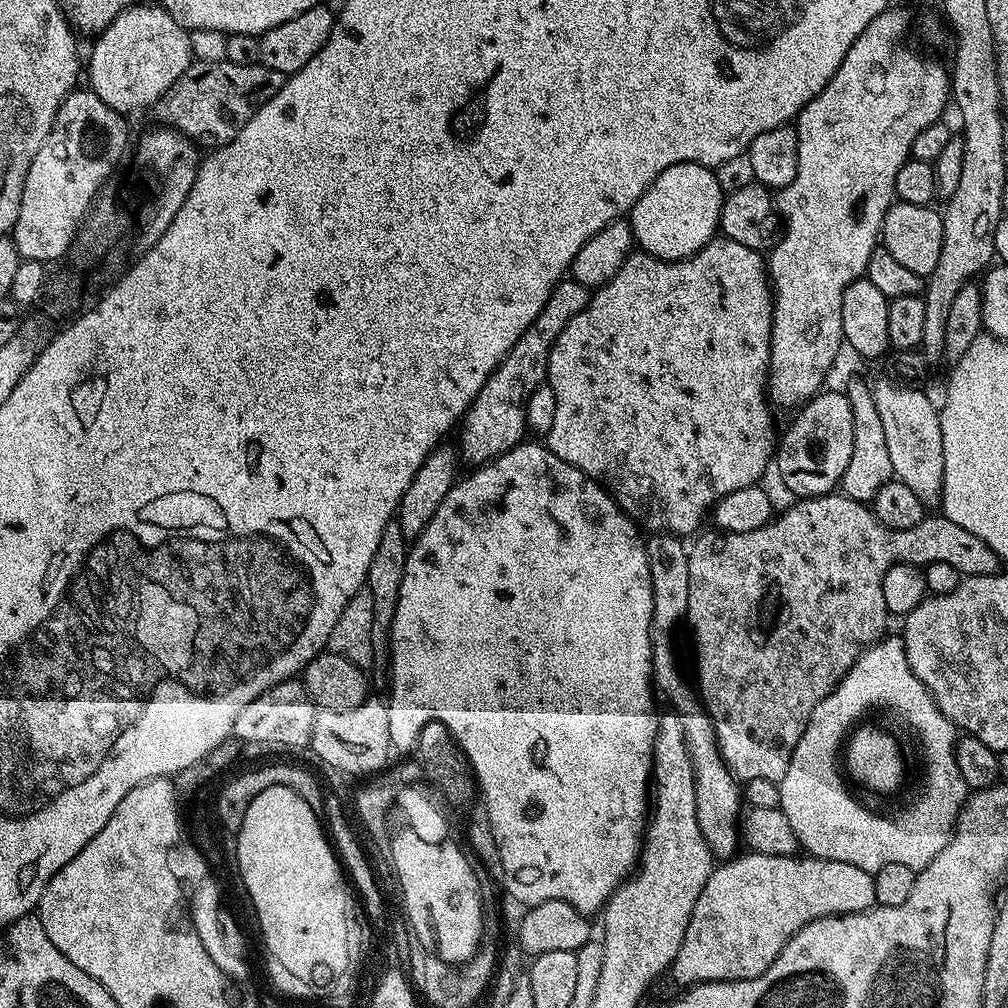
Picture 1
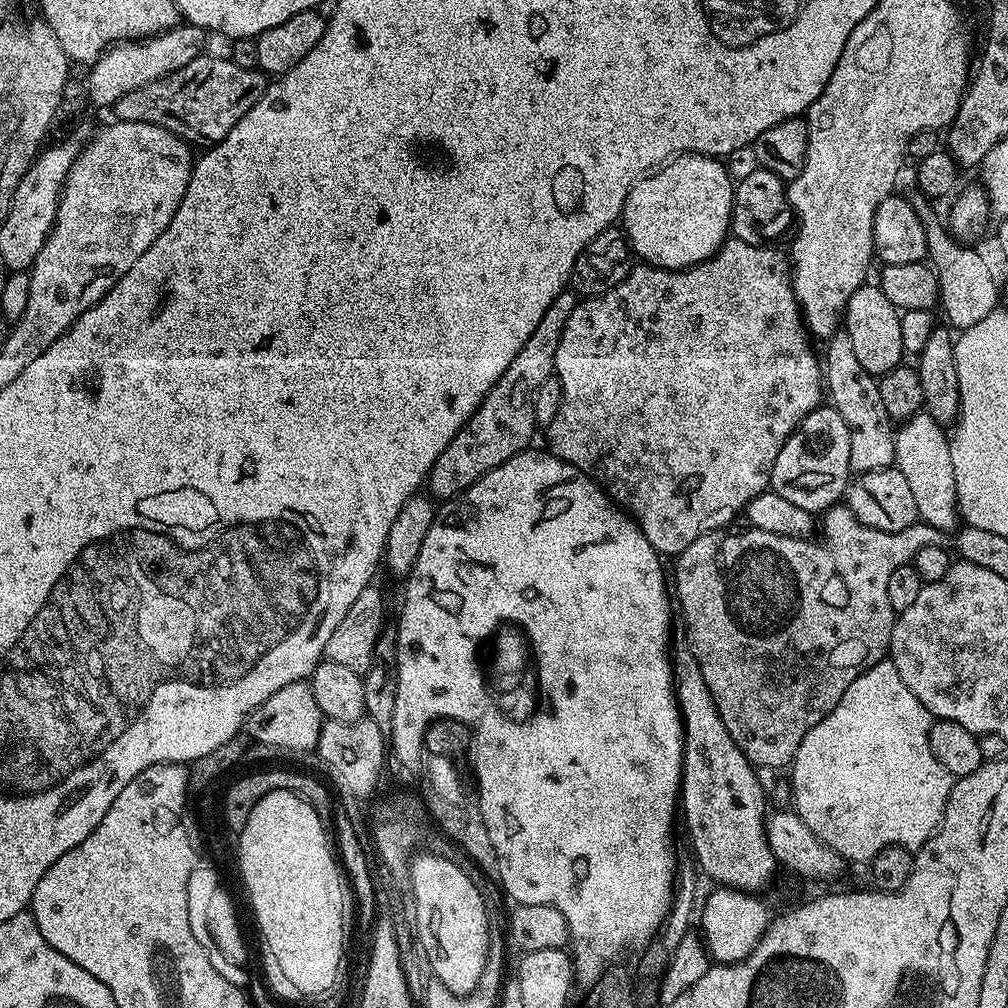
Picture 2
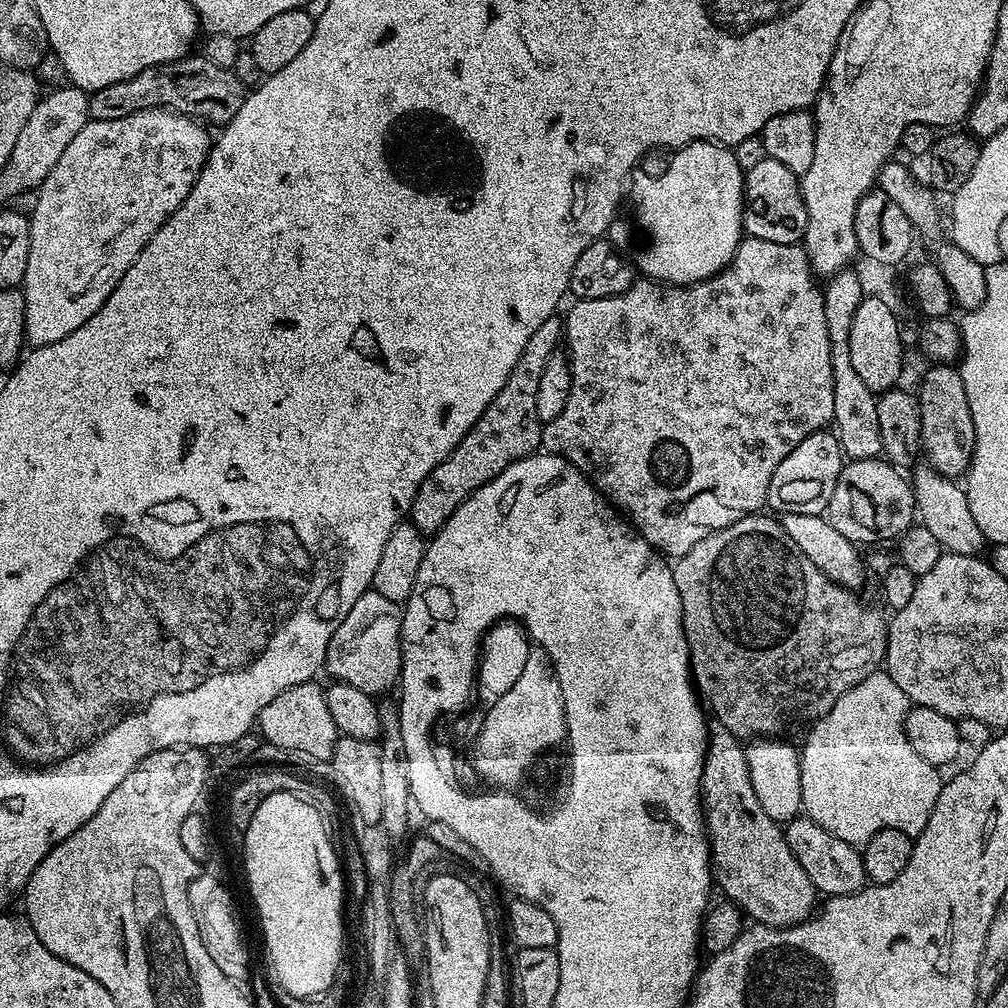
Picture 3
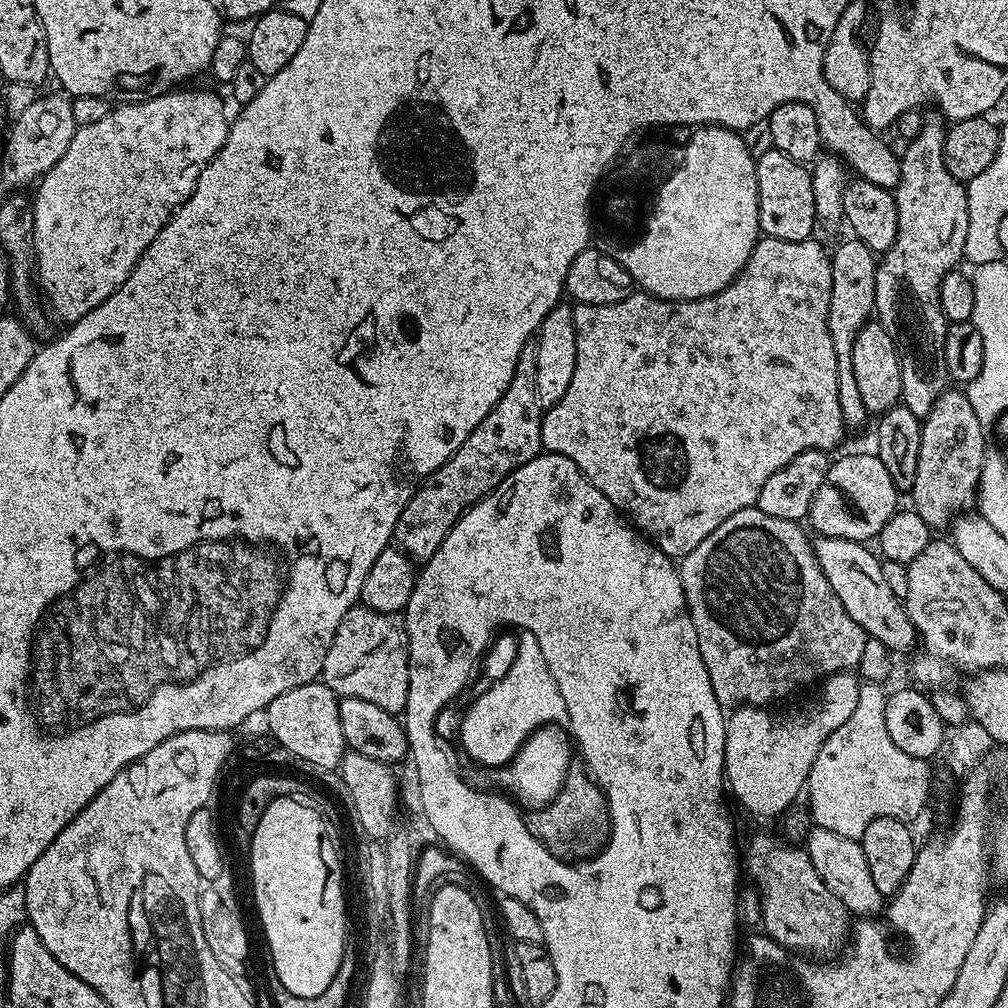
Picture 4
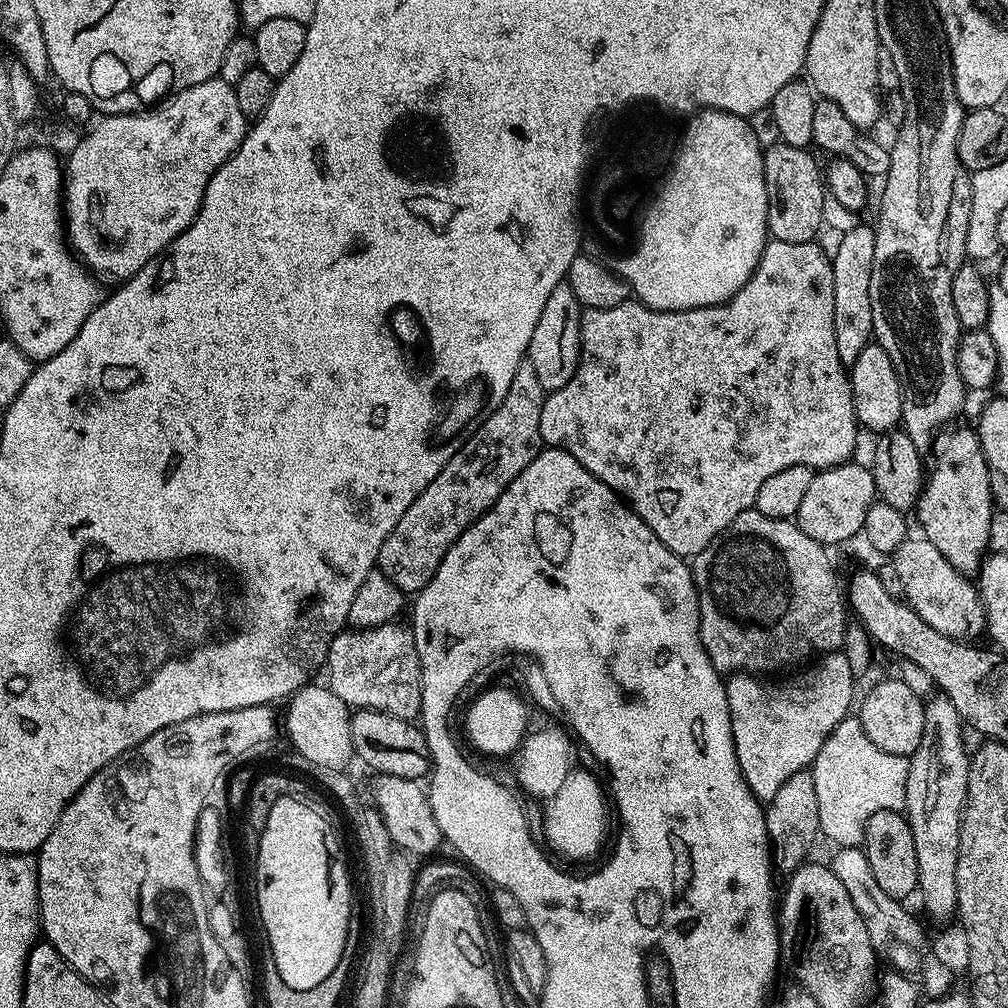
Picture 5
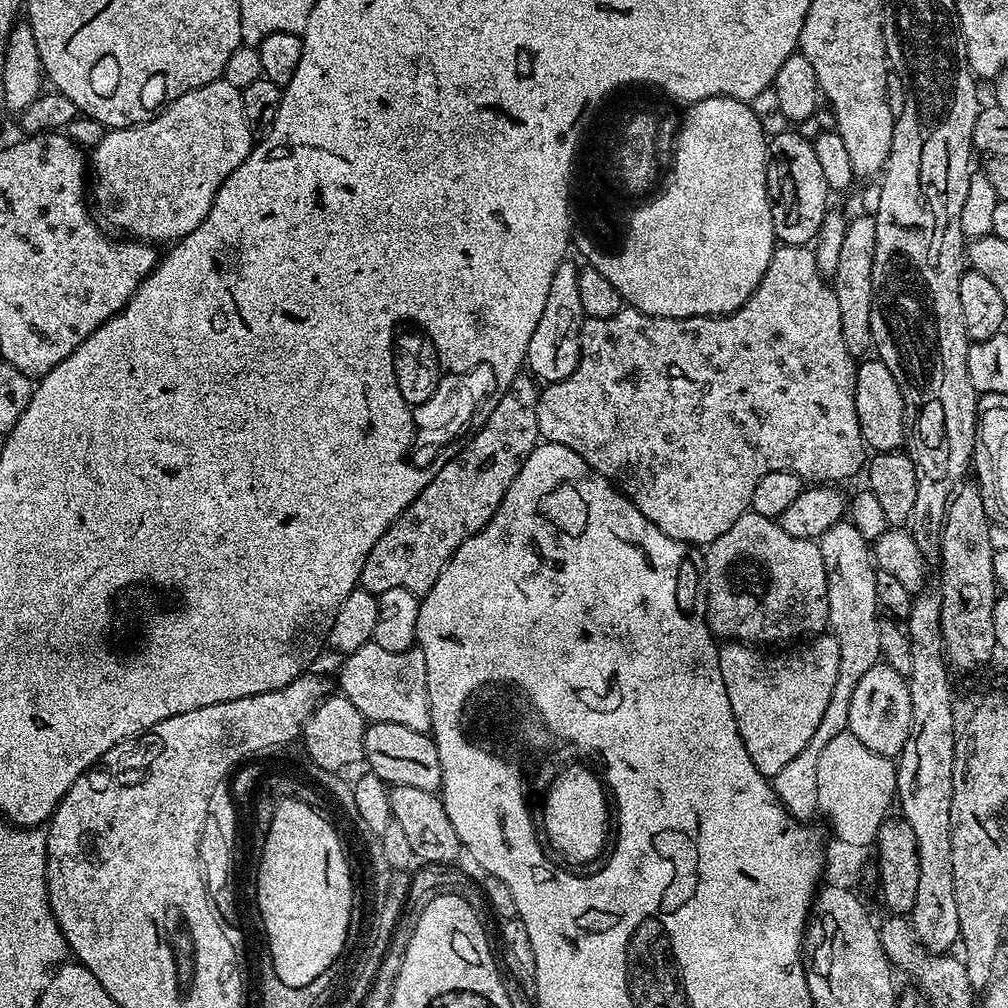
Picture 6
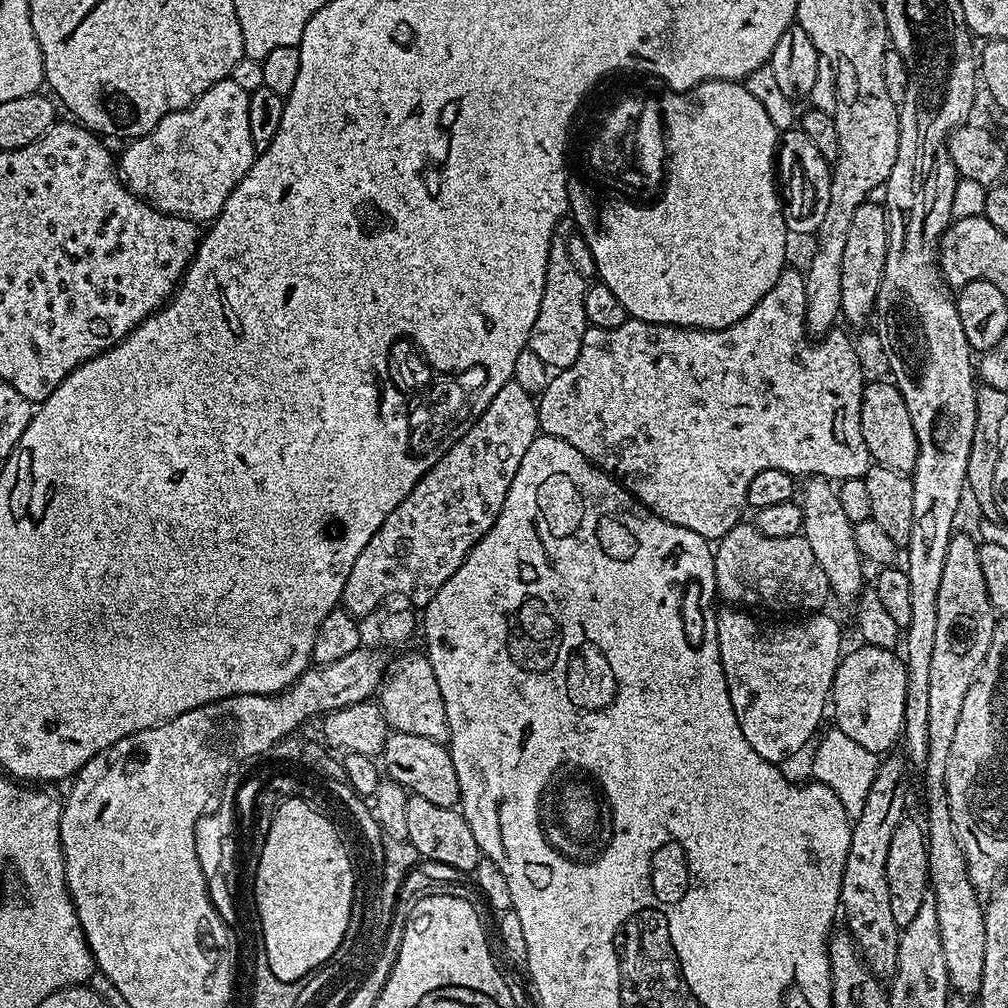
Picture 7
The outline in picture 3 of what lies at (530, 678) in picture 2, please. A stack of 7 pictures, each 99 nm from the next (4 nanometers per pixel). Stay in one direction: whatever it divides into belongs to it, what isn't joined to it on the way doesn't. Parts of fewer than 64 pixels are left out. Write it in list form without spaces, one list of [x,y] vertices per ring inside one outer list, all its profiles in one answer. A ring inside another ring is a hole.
[[[500,612],[500,616],[492,616],[492,620],[488,620],[488,624],[484,624],[484,628],[480,628],[480,636],[476,636],[476,648],[472,648],[472,672],[468,672],[468,692],[464,692],[464,700],[460,700],[460,704],[468,704],[468,700],[472,700],[472,704],[476,704],[476,680],[480,680],[480,696],[484,696],[484,694],[490,694],[490,689],[482,684],[482,664],[484,664],[484,648],[486,648],[486,642],[488,642],[488,638],[490,638],[490,634],[494,634],[500,626],[516,626],[516,628],[520,628],[522,630],[522,634],[524,634],[524,642],[526,642],[526,660],[524,660],[524,668],[522,668],[522,672],[520,672],[520,676],[516,678],[516,682],[507,688],[506,690],[502,690],[502,694],[498,694],[500,696],[500,700],[496,700],[496,704],[492,704],[492,710],[516,688],[516,684],[522,680],[522,674],[524,674],[524,670],[526,670],[526,664],[528,664],[528,660],[530,660],[530,656],[532,656],[532,652],[534,650],[538,650],[538,652],[542,652],[544,654],[544,658],[546,658],[546,664],[548,664],[548,670],[550,670],[550,674],[552,674],[552,678],[550,680],[554,680],[554,684],[556,684],[556,690],[558,690],[558,700],[560,700],[560,710],[562,710],[562,722],[564,722],[564,734],[562,734],[562,738],[558,738],[556,742],[550,742],[550,744],[544,744],[544,746],[562,746],[562,750],[564,750],[564,758],[568,758],[566,760],[566,778],[564,778],[564,782],[562,782],[562,788],[558,790],[558,794],[556,794],[556,798],[554,800],[550,800],[548,804],[528,804],[528,802],[524,802],[524,800],[520,800],[520,798],[516,798],[514,794],[510,794],[510,792],[506,792],[506,790],[498,790],[495,788],[491,791],[483,791],[482,794],[479,795],[479,800],[488,800],[488,796],[508,796],[508,800],[516,800],[516,804],[520,804],[520,808],[524,808],[524,812],[532,812],[532,816],[540,816],[540,820],[544,820],[544,816],[552,816],[552,812],[556,812],[556,808],[560,808],[560,804],[564,804],[564,800],[568,800],[568,792],[572,792],[572,724],[568,724],[568,700],[564,700],[564,684],[560,684],[560,668],[556,668],[556,656],[552,656],[552,652],[548,652],[548,644],[544,644],[544,640],[540,640],[540,636],[536,636],[536,632],[532,632],[532,624],[528,624],[528,620],[524,620],[524,616],[516,616],[516,612]]]

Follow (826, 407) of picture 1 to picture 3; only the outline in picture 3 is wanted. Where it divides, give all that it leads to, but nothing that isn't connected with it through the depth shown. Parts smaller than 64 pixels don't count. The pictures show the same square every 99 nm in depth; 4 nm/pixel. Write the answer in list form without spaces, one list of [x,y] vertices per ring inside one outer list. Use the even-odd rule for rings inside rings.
[[[825,430],[802,438],[782,462],[768,483],[767,507],[776,514],[814,514],[827,513],[830,494],[834,494],[834,485],[838,483],[838,474],[844,468],[846,457],[840,449],[840,440],[835,431]]]

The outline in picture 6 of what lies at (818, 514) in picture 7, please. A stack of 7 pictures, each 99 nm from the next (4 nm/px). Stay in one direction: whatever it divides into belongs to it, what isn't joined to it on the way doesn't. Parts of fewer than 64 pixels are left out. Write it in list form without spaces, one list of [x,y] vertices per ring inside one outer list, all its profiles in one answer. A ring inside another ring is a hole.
[[[847,519],[839,520],[818,538],[822,562],[826,568],[828,591],[828,625],[830,634],[838,642],[838,679],[858,680],[866,671],[879,663],[881,646],[879,638],[880,617],[876,602],[876,574],[870,542],[858,534]]]

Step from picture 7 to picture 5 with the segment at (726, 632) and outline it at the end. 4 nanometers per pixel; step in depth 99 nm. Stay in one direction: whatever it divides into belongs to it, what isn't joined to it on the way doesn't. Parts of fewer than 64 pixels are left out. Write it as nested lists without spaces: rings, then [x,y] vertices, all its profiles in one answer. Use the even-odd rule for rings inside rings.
[[[844,651],[825,652],[819,659],[809,663],[800,671],[804,670],[805,672],[800,672],[789,680],[737,673],[731,675],[724,686],[730,706],[730,726],[734,738],[734,750],[738,754],[738,766],[742,770],[742,778],[746,778],[746,786],[750,786],[756,799],[761,802],[772,800],[774,794],[794,774],[804,769],[811,769],[818,758],[818,750],[822,750],[826,738],[830,738],[830,734],[842,721],[849,719],[851,712],[848,711],[851,708],[853,711],[854,708],[852,695],[856,692],[858,676],[851,672],[849,659],[846,658]]]

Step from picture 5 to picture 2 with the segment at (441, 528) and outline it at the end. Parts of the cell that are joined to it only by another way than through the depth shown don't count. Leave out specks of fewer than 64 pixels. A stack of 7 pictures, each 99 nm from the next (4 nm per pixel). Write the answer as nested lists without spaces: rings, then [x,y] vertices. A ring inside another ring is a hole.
[[[572,290],[560,292],[558,298],[550,302],[550,310],[542,314],[534,334],[526,338],[526,346],[522,346],[522,350],[518,350],[518,355],[514,357],[514,362],[506,366],[506,374],[498,378],[498,382],[486,394],[476,413],[462,426],[462,430],[458,430],[450,446],[446,446],[442,454],[438,454],[426,477],[426,488],[429,488],[427,491],[437,501],[447,502],[455,498],[459,492],[465,492],[474,482],[478,482],[478,478],[490,474],[490,470],[502,466],[502,462],[514,458],[531,445],[528,443],[538,431],[532,399],[542,382],[553,379],[558,342],[562,338],[562,330],[566,330],[566,322],[570,322],[570,314],[574,314],[577,303],[577,293]]]

